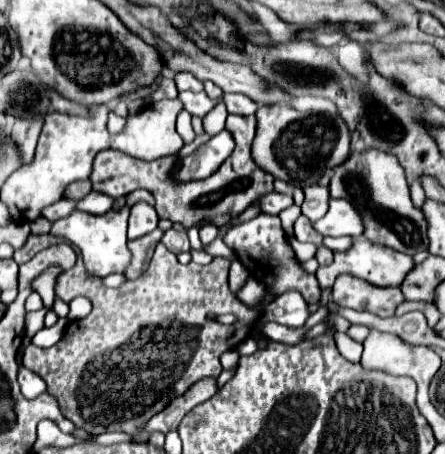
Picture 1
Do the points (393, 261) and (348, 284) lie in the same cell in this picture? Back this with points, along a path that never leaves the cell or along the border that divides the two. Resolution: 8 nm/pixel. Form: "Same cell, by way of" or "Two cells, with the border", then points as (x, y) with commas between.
Two cells, with the border (334, 283), (338, 275), (350, 274), (360, 279), (368, 280), (368, 283), (378, 287), (400, 286)

